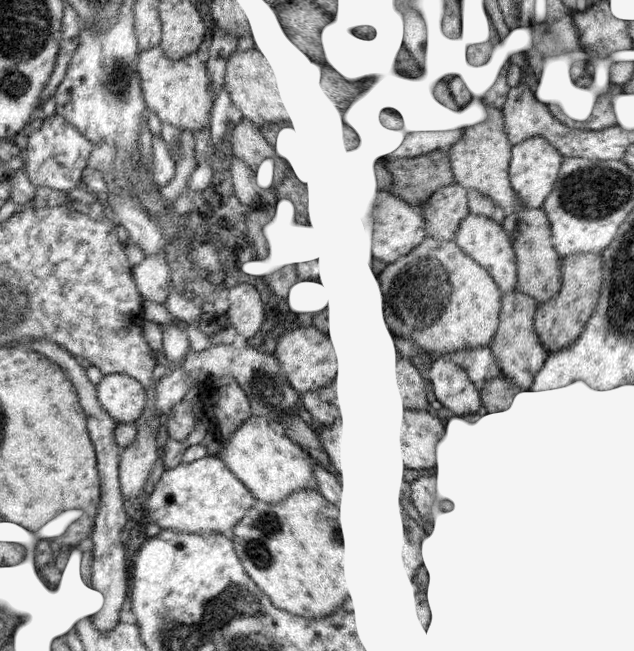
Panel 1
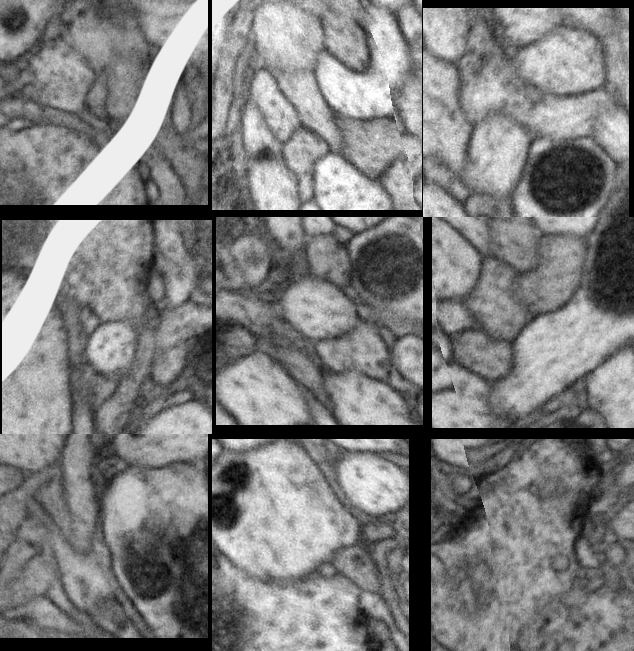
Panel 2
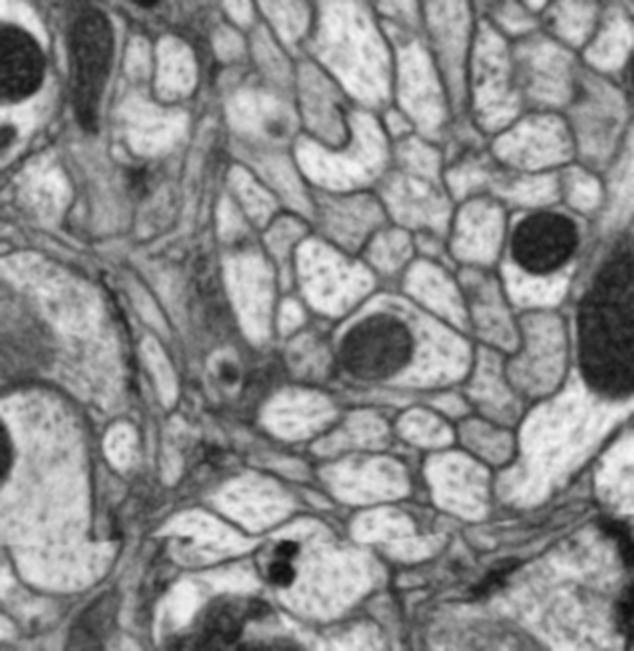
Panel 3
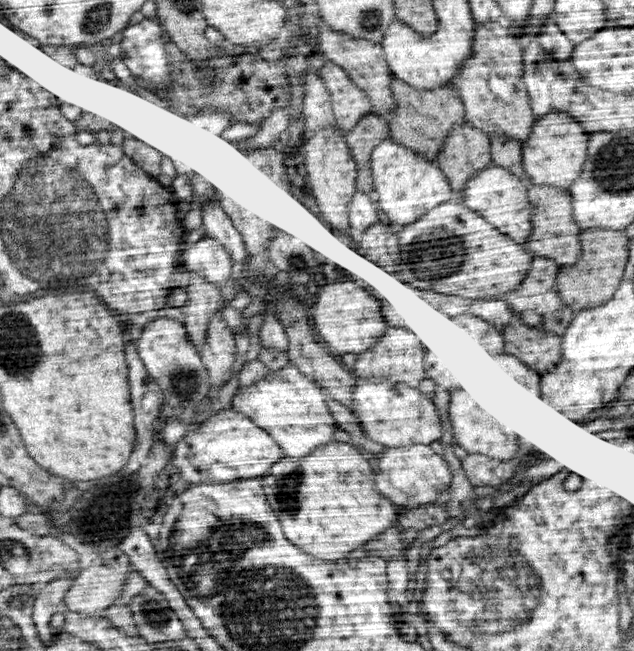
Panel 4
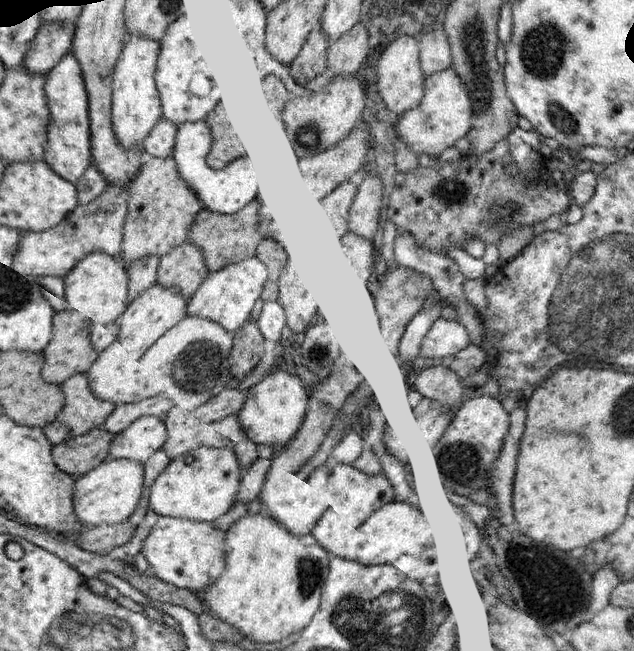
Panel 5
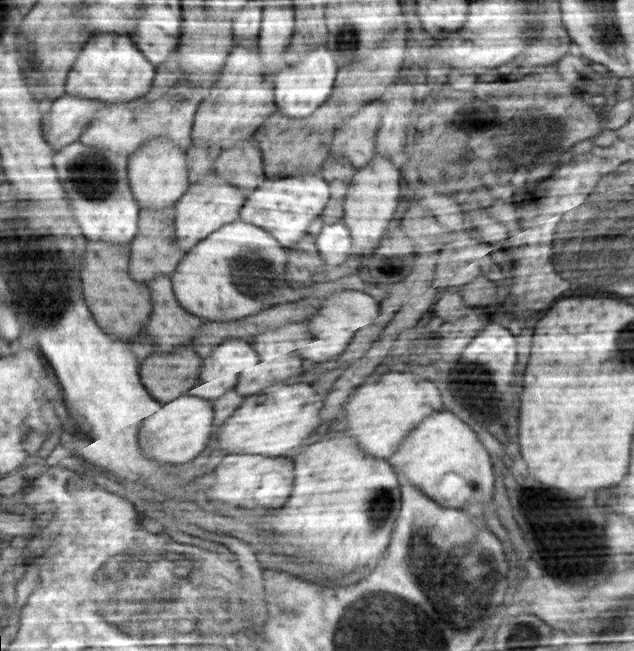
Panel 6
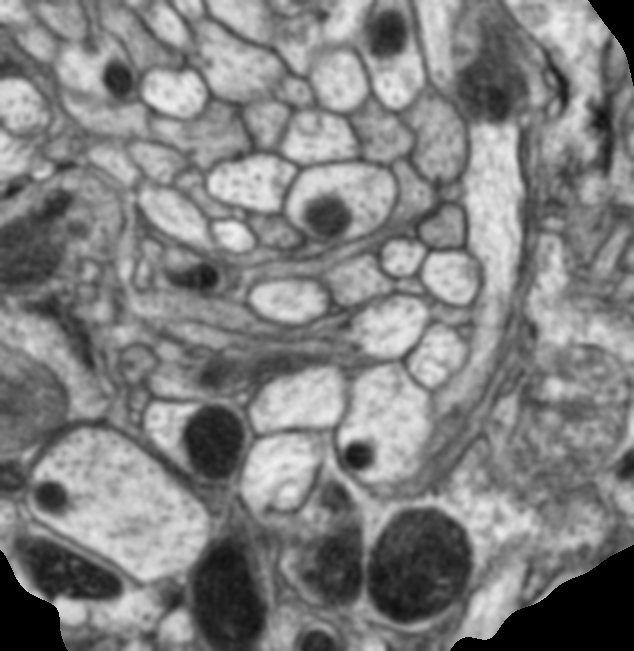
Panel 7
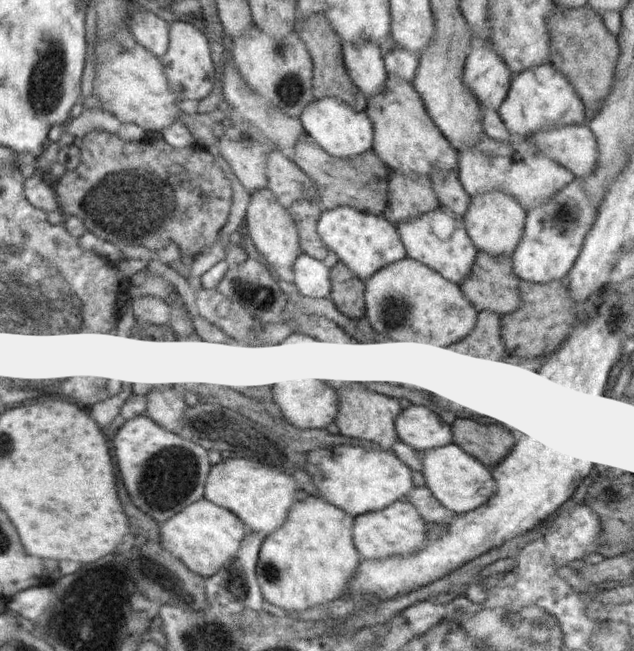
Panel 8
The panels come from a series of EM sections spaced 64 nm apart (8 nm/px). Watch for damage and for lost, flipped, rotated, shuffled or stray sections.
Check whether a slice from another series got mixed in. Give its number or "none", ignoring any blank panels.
none

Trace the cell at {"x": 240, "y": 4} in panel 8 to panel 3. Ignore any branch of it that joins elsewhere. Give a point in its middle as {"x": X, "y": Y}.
{"x": 230, "y": 46}

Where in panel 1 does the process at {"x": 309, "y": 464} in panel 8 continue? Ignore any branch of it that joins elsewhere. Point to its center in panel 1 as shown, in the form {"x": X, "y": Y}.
{"x": 414, "y": 441}

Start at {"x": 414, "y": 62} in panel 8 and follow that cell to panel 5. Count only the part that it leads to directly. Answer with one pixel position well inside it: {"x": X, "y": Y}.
{"x": 158, "y": 144}

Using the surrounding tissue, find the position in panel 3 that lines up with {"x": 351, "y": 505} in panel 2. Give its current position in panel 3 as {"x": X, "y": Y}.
{"x": 387, "y": 556}

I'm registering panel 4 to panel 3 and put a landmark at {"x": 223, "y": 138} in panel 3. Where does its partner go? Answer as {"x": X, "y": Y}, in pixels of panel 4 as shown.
{"x": 319, "y": 36}

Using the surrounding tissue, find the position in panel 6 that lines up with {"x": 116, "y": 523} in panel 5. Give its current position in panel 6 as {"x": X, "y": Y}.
{"x": 180, "y": 463}

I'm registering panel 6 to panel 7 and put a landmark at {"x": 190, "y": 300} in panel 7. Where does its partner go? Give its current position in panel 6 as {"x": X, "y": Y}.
{"x": 418, "y": 274}

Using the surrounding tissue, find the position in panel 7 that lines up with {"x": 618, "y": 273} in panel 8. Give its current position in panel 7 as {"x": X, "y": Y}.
{"x": 470, "y": 53}

